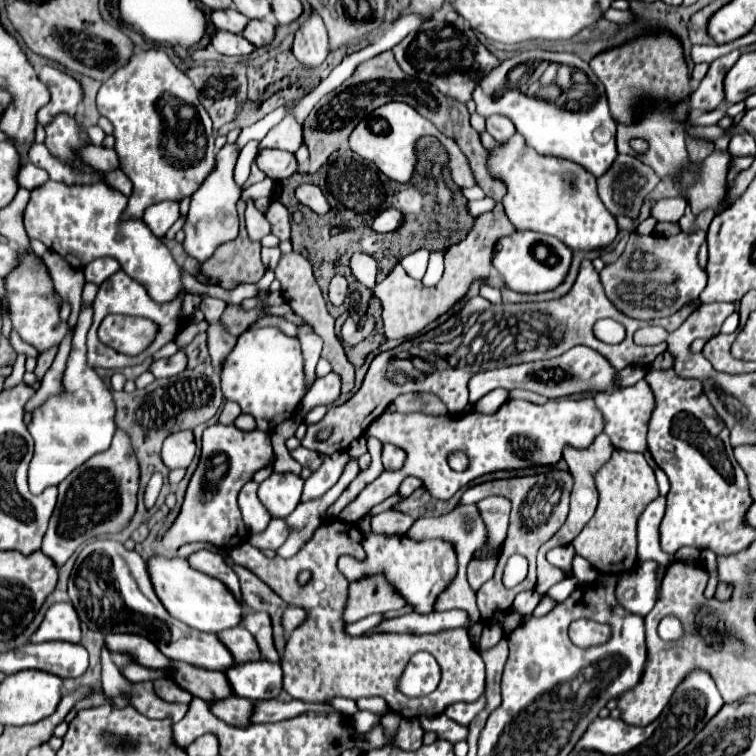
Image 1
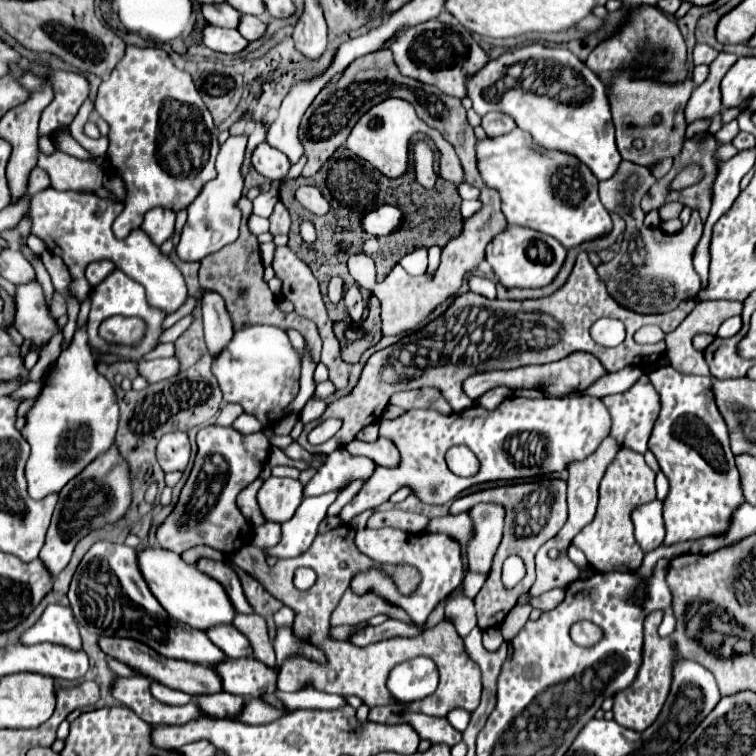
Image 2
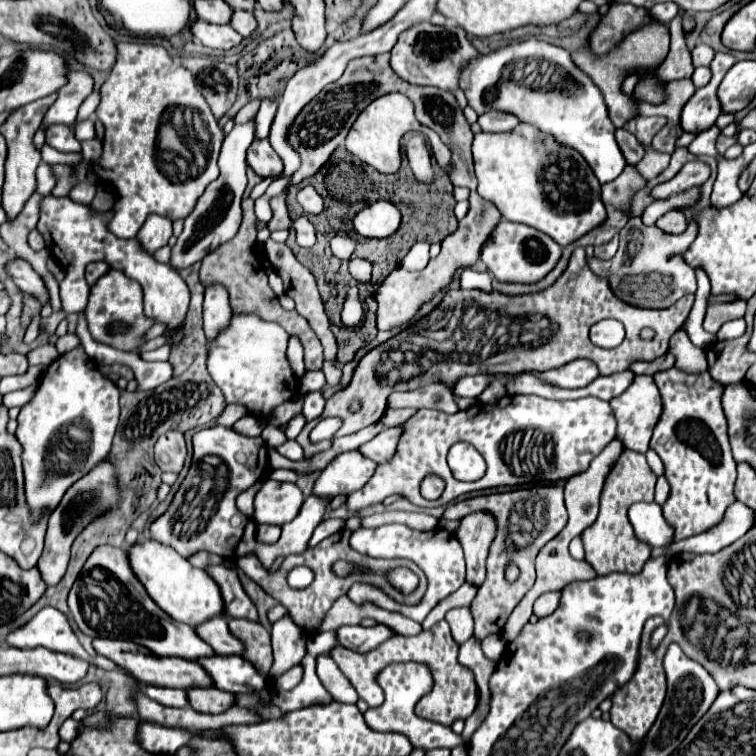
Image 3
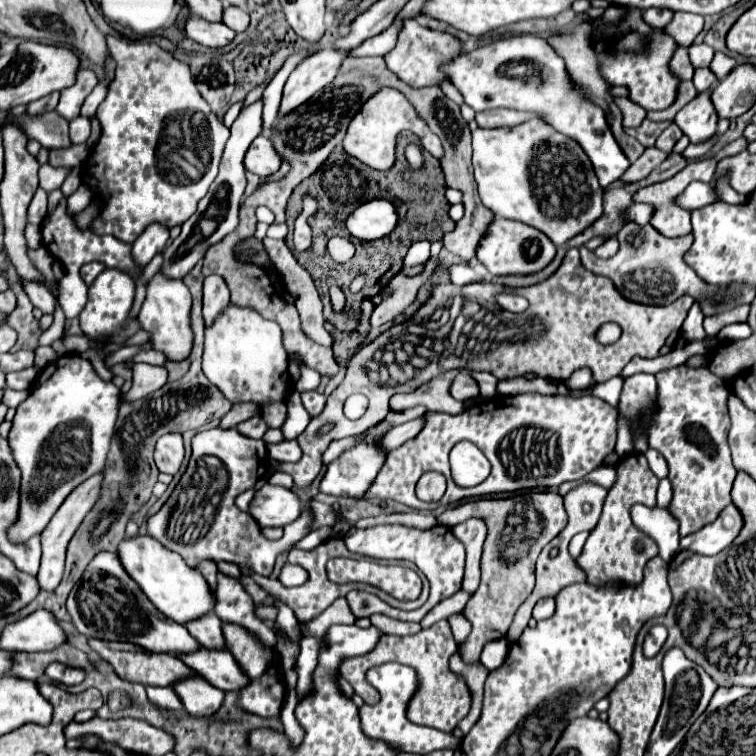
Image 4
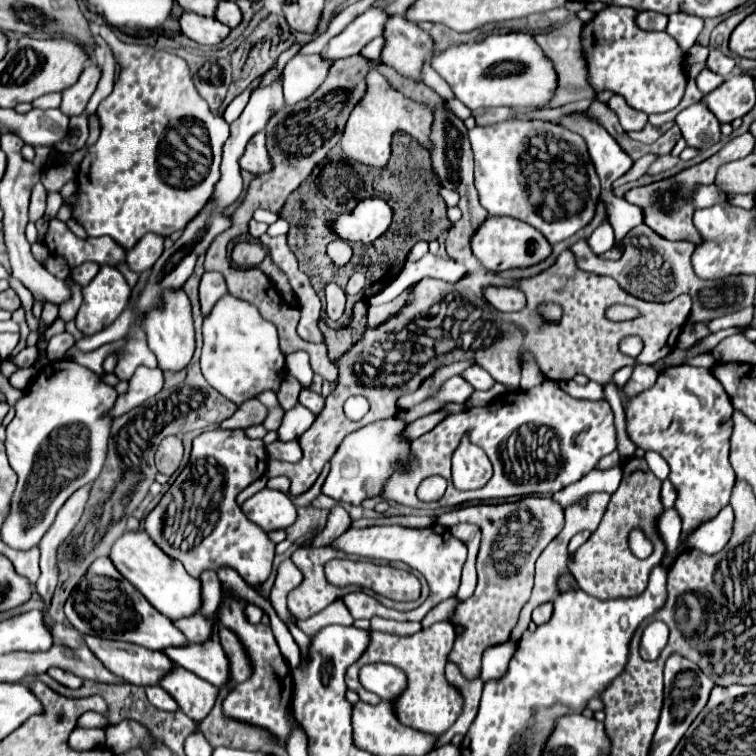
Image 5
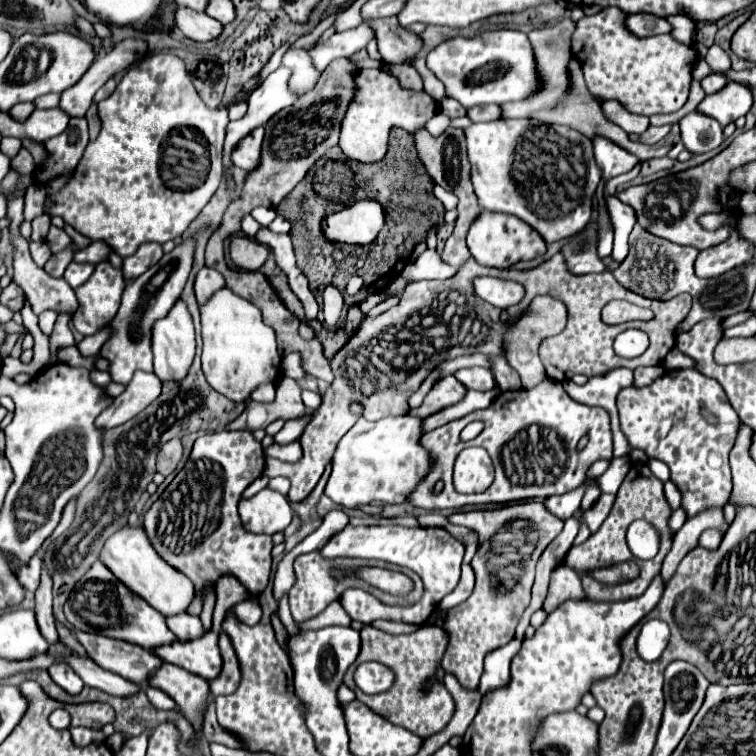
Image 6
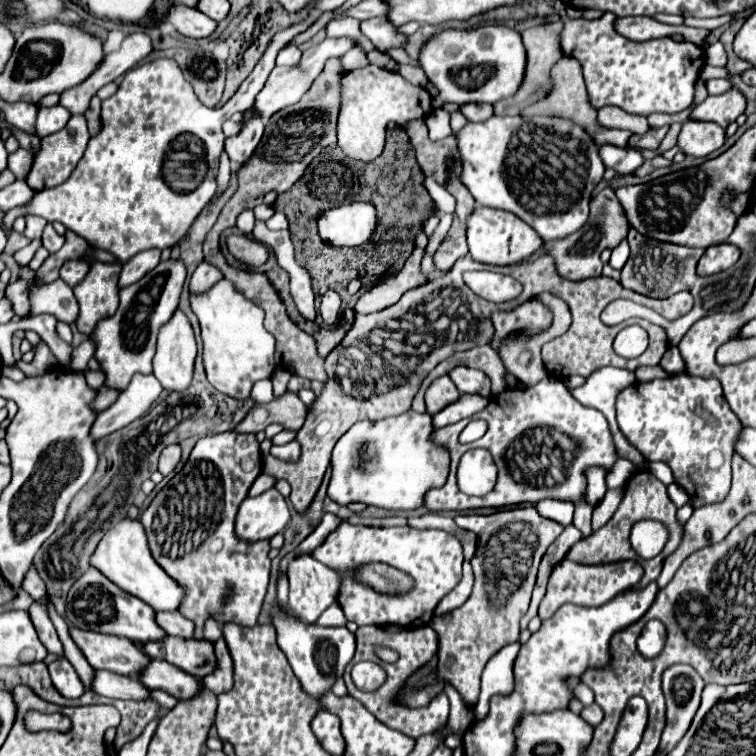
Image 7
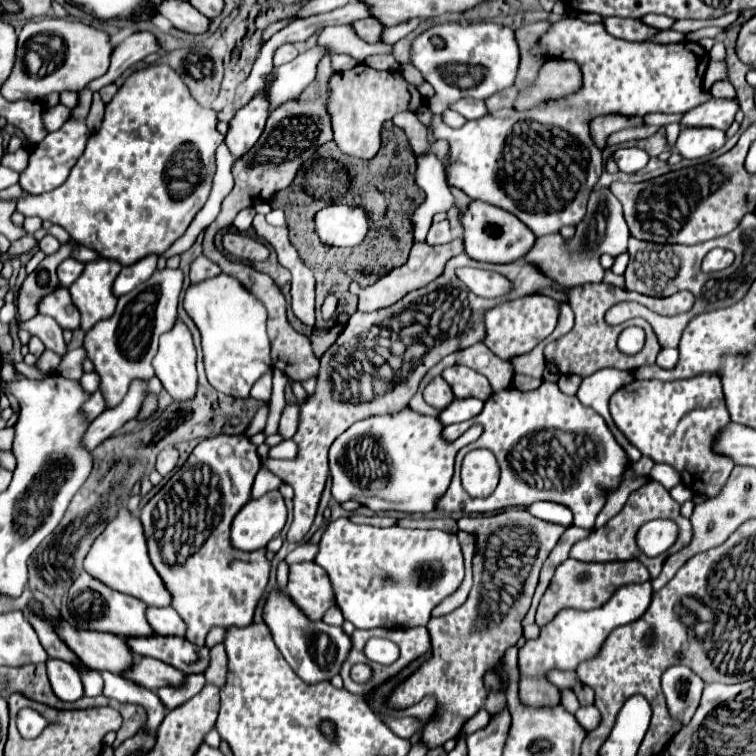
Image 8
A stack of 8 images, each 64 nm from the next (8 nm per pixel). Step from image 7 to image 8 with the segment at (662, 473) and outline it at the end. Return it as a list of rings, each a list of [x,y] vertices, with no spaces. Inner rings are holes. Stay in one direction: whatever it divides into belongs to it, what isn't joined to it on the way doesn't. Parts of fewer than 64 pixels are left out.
[[[654,464],[652,472],[650,472],[650,478],[660,482],[666,490],[670,490],[676,484],[680,484],[680,474],[674,472],[674,468],[668,466],[668,464]]]

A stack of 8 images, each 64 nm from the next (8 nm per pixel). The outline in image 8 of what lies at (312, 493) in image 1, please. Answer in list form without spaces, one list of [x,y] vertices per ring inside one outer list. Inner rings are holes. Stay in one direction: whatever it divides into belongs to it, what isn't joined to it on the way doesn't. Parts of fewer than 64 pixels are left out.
[[[404,408],[398,414],[372,416],[352,424],[330,448],[330,474],[332,474],[332,496],[336,502],[356,500],[370,510],[398,510],[398,512],[432,512],[436,500],[446,492],[456,452],[477,440],[483,432],[479,424],[469,428],[456,442],[442,438],[442,424],[434,416],[418,414]],[[366,442],[378,446],[382,462],[388,468],[386,476],[374,476],[368,472],[368,450]]]

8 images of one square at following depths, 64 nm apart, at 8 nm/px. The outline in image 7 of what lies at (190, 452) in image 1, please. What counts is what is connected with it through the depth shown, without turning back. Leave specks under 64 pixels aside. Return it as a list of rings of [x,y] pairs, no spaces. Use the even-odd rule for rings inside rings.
[[[170,444],[170,446],[166,446],[164,450],[162,450],[162,454],[160,454],[160,462],[158,462],[158,472],[162,474],[162,476],[168,476],[174,468],[176,468],[176,464],[180,462],[180,444]]]

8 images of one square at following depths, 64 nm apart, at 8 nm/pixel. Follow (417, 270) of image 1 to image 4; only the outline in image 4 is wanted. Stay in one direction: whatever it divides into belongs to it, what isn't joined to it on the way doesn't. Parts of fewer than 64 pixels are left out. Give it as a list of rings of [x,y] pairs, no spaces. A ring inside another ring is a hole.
[[[422,240],[422,242],[416,242],[416,244],[408,250],[408,254],[406,254],[406,258],[404,258],[404,266],[406,266],[406,268],[422,266],[422,264],[426,264],[428,258],[430,258],[430,242]]]

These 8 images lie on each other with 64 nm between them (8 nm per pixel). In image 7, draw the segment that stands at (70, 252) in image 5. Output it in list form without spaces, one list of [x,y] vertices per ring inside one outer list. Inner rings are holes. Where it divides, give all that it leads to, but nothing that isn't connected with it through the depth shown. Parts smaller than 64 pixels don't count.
[[[52,224],[46,226],[44,236],[42,236],[42,246],[44,246],[48,252],[58,252],[58,250],[62,248],[64,240],[66,240],[66,238],[64,238],[62,234],[58,234],[58,232],[52,228]]]

